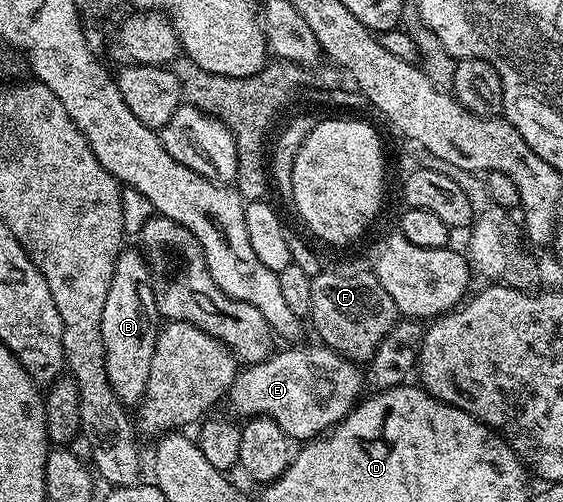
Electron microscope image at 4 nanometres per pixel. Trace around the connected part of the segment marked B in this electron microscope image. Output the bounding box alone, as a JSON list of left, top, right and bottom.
[101,250,159,404]

